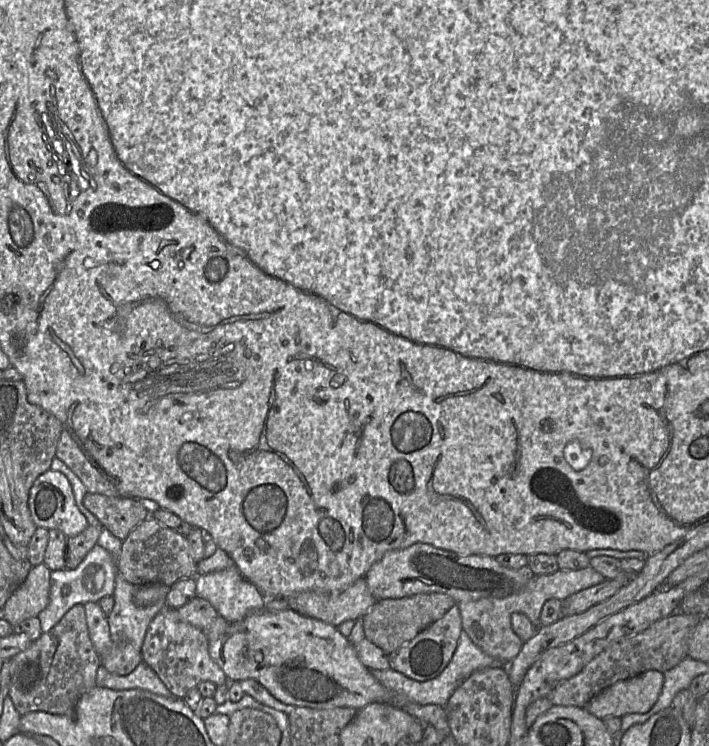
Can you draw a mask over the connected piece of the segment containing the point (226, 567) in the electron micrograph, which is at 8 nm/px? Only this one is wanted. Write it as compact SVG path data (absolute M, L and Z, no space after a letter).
M217 548L211 557L203 558L197 566L195 595L207 600L227 622L238 622L249 614L264 609L266 598L240 574L234 561L222 549Z

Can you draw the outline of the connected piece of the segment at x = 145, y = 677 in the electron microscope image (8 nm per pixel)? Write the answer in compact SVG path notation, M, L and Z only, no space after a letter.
M144 661L125 676L108 672L103 678L103 687L113 690L143 689L166 698L177 698Z

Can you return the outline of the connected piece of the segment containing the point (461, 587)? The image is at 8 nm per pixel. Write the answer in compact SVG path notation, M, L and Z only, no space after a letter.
M415 543L404 549L388 551L375 562L364 576L367 587L377 599L398 599L417 594L442 593L451 597L455 604L476 601L481 598L505 598L519 593L531 581L534 573L528 567L513 570L499 564L495 558L484 555L458 555L430 544Z

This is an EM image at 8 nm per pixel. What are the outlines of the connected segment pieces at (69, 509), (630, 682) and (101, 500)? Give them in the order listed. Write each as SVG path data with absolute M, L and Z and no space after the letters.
M52 469L41 474L33 483L28 499L28 507L32 520L37 527L48 530L57 529L62 531L67 537L80 534L88 527L88 521L78 509L72 486L67 477Z
M648 670L614 683L595 695L584 707L601 720L609 716L621 718L627 714L648 713L660 696L663 679L662 672Z
M89 492L84 496L83 503L105 529L122 541L151 515L154 508L138 499Z

